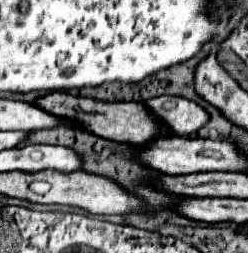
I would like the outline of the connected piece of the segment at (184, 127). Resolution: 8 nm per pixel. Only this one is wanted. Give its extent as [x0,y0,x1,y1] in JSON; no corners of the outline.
[146,96,210,136]

